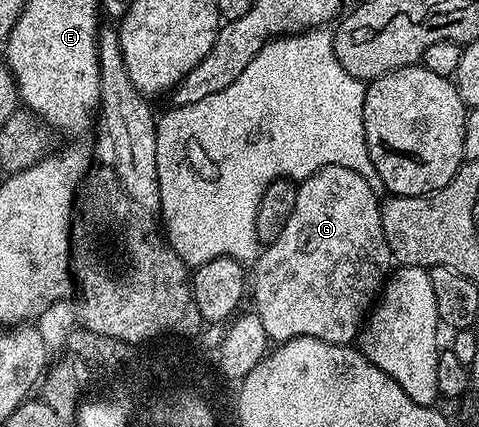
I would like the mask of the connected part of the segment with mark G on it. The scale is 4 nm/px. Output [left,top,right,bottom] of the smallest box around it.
[250,165,394,345]

